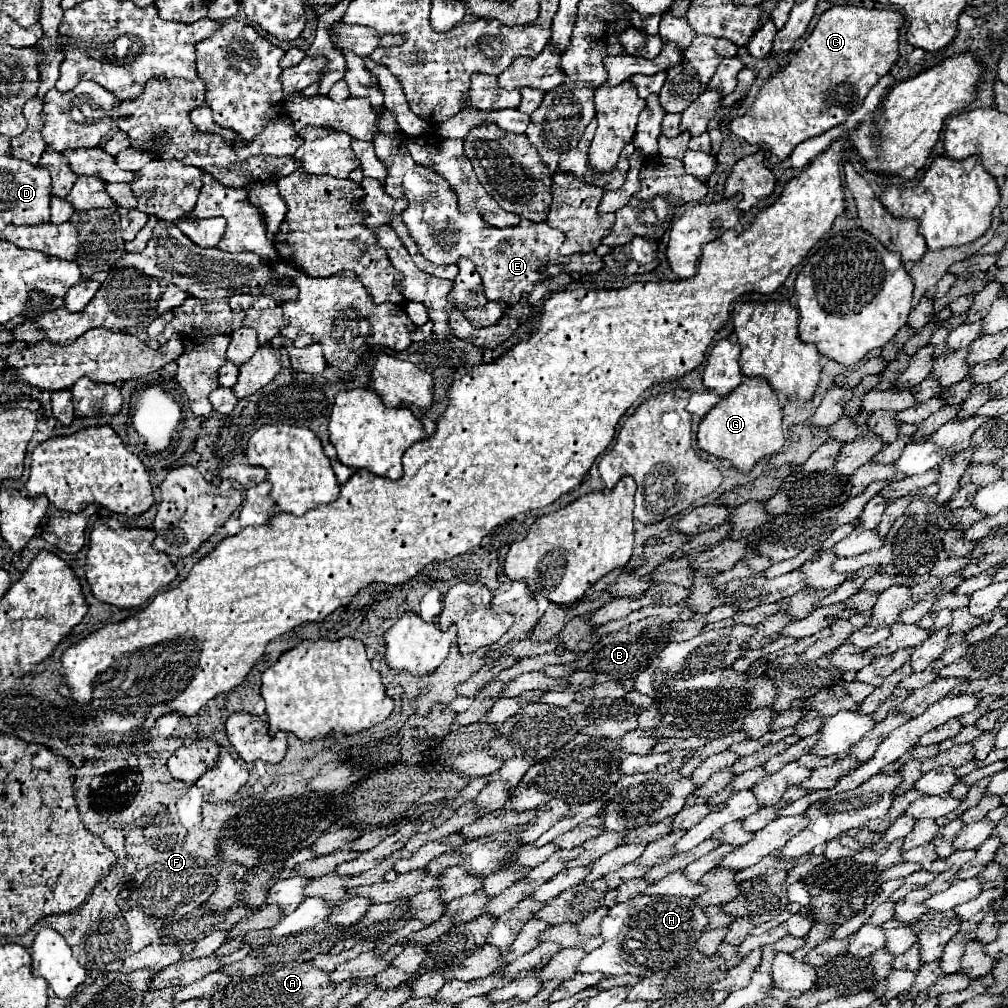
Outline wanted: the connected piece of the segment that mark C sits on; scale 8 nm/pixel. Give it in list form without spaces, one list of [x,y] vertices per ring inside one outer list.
[[[833,6],[821,18],[791,62],[757,94],[753,108],[731,122],[731,132],[769,150],[771,162],[783,162],[797,144],[843,124],[869,90],[889,74],[899,58],[899,30],[905,18],[893,10]]]

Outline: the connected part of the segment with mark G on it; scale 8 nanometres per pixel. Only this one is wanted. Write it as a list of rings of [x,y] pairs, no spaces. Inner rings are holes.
[[[743,378],[743,384],[725,396],[699,424],[697,446],[715,456],[729,460],[733,468],[747,474],[765,456],[781,450],[785,436],[781,430],[781,406],[777,394],[763,378]]]

